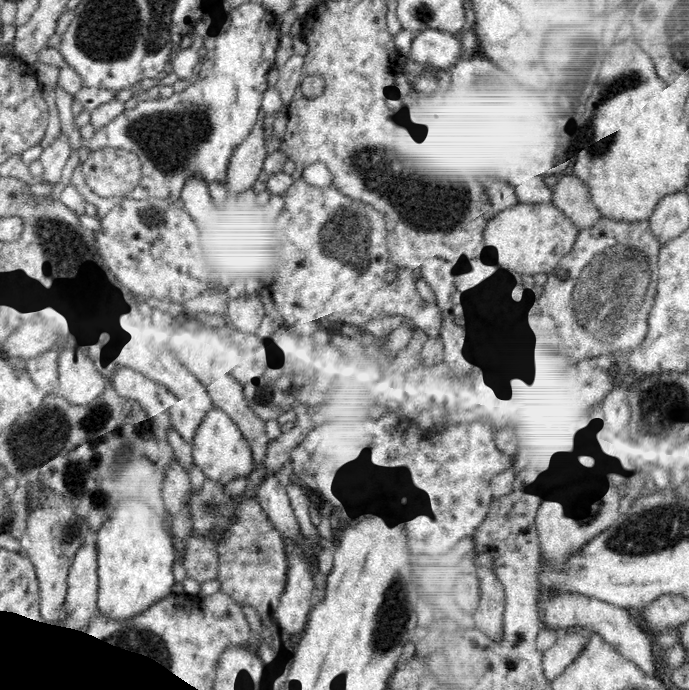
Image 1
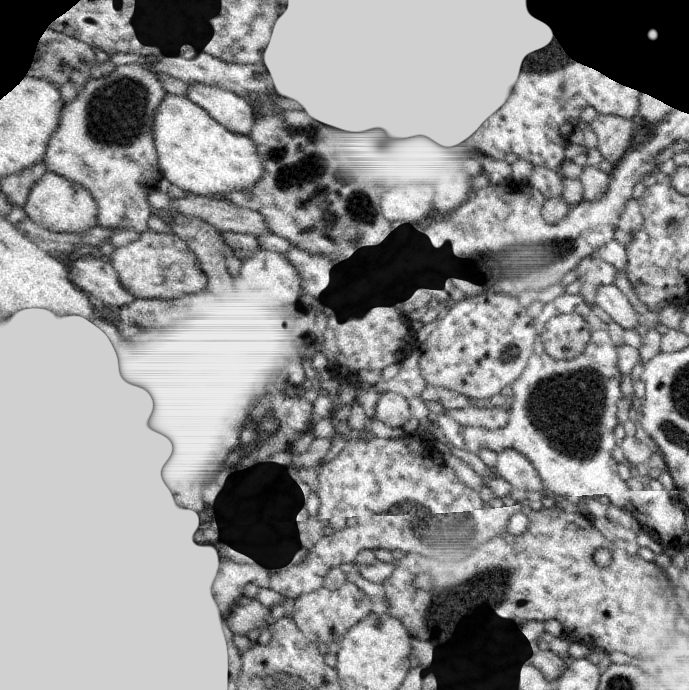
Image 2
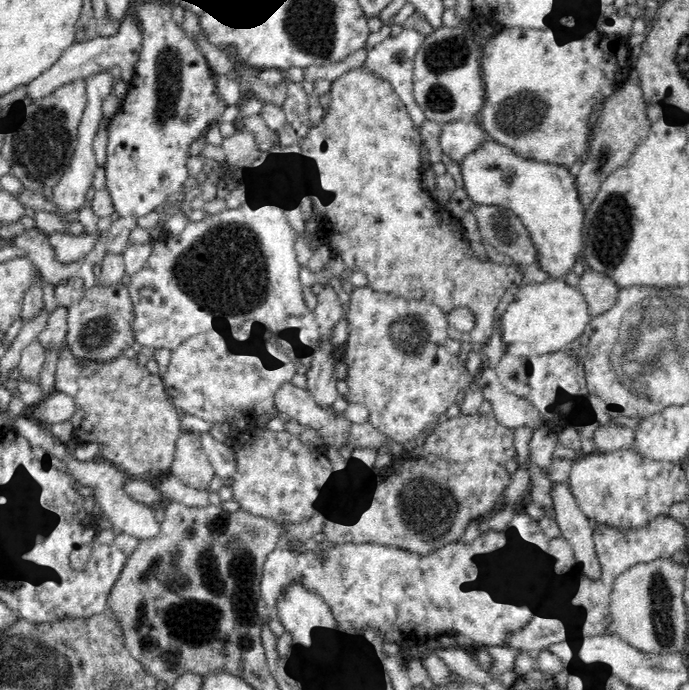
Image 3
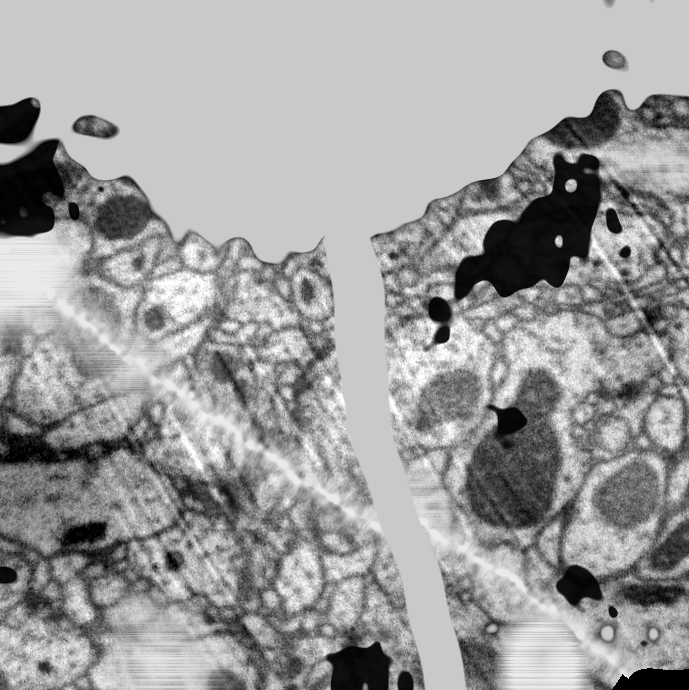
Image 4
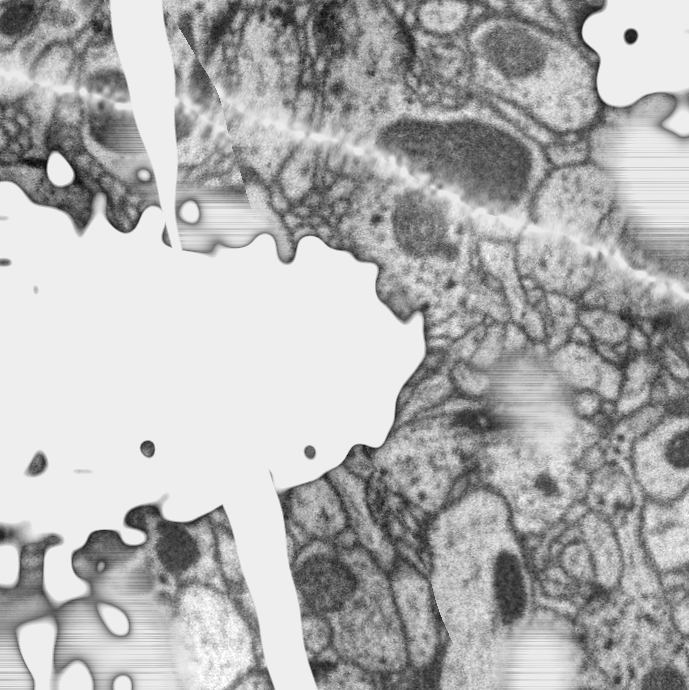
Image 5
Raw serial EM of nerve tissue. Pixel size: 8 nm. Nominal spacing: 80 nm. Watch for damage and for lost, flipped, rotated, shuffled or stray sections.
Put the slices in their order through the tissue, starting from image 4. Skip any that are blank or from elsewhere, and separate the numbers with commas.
4, 5, 1, 2, 3

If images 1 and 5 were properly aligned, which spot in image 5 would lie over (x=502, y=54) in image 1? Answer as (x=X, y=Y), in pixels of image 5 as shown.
(x=517, y=11)

